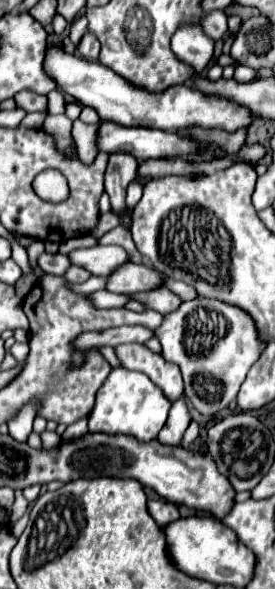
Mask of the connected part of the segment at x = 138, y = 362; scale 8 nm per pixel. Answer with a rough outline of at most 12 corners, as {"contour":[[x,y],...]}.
{"contour":[[138,343],[118,345],[122,367],[146,373],[168,399],[182,397],[180,369]]}

